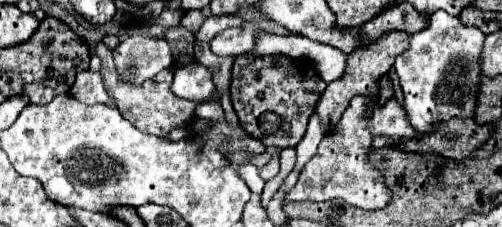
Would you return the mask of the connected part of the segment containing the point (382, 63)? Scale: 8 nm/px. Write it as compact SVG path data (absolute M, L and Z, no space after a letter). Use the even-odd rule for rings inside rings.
M394 32L394 34L388 34L388 36L380 38L380 40L376 40L372 46L360 48L360 50L356 50L356 52L352 52L348 56L348 74L344 78L336 80L336 82L330 82L328 88L324 90L318 106L316 106L316 112L320 114L320 120L322 120L322 124L324 124L326 130L328 130L328 126L334 126L340 120L342 112L346 110L348 102L354 96L358 96L358 94L372 96L372 104L378 100L376 98L378 96L376 94L376 84L378 84L380 76L384 76L392 68L396 56L402 54L404 50L408 50L408 46L410 46L408 38L410 38L410 34L406 34L406 32Z

